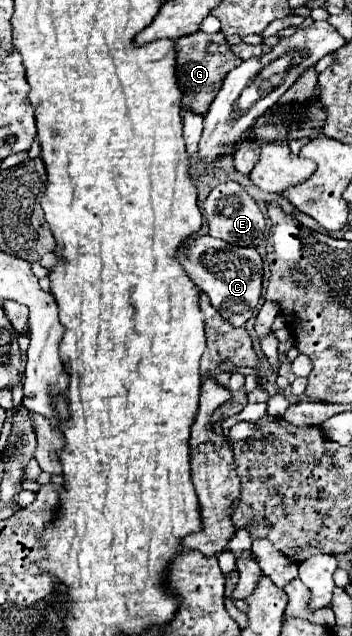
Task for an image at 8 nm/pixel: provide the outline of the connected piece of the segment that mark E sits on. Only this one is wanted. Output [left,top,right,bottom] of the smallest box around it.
[205,181,265,247]

